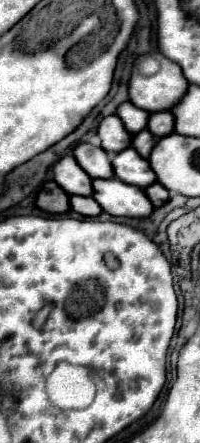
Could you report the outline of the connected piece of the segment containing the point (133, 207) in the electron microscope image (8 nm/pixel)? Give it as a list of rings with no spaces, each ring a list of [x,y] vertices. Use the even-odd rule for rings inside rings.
[[[112,177],[112,179],[94,179],[92,187],[94,187],[92,197],[110,215],[148,217],[154,211],[150,199],[144,195],[142,189],[138,189],[134,185],[128,185],[124,181],[118,181],[116,177]]]

